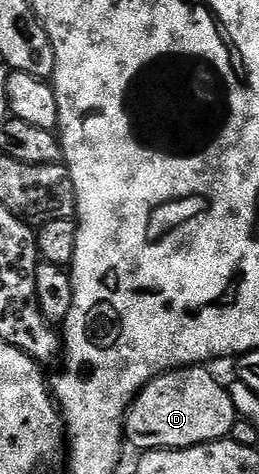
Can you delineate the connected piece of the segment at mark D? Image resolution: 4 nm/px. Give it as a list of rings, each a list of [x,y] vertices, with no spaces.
[[[207,367],[175,369],[154,377],[135,397],[123,423],[128,446],[138,451],[188,449],[224,440],[237,419],[228,386],[222,385]]]

